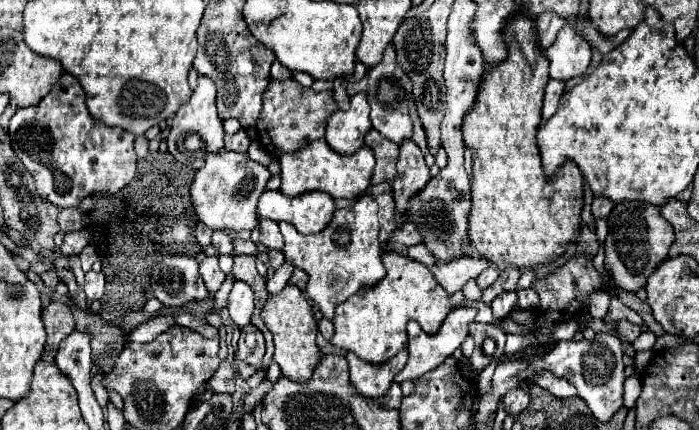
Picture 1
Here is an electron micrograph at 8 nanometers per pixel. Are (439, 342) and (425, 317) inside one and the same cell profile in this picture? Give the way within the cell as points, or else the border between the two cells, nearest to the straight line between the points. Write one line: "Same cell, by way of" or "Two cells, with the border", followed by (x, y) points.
Two cells, with the border (407, 349), (407, 326), (410, 321), (416, 322), (424, 333), (434, 335), (442, 326), (451, 308), (458, 306)

